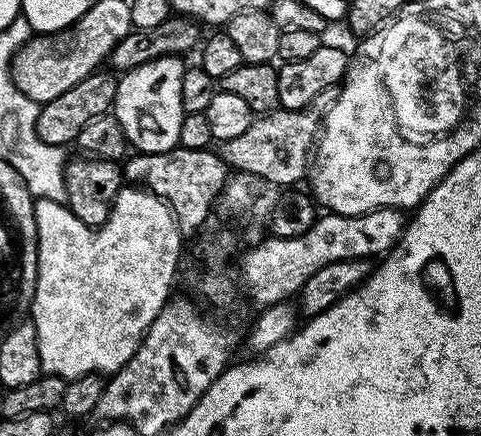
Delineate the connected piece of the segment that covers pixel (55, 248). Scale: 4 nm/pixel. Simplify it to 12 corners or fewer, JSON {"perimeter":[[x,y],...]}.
{"perimeter":[[34,203],[43,374],[115,374],[172,297],[170,203]]}

